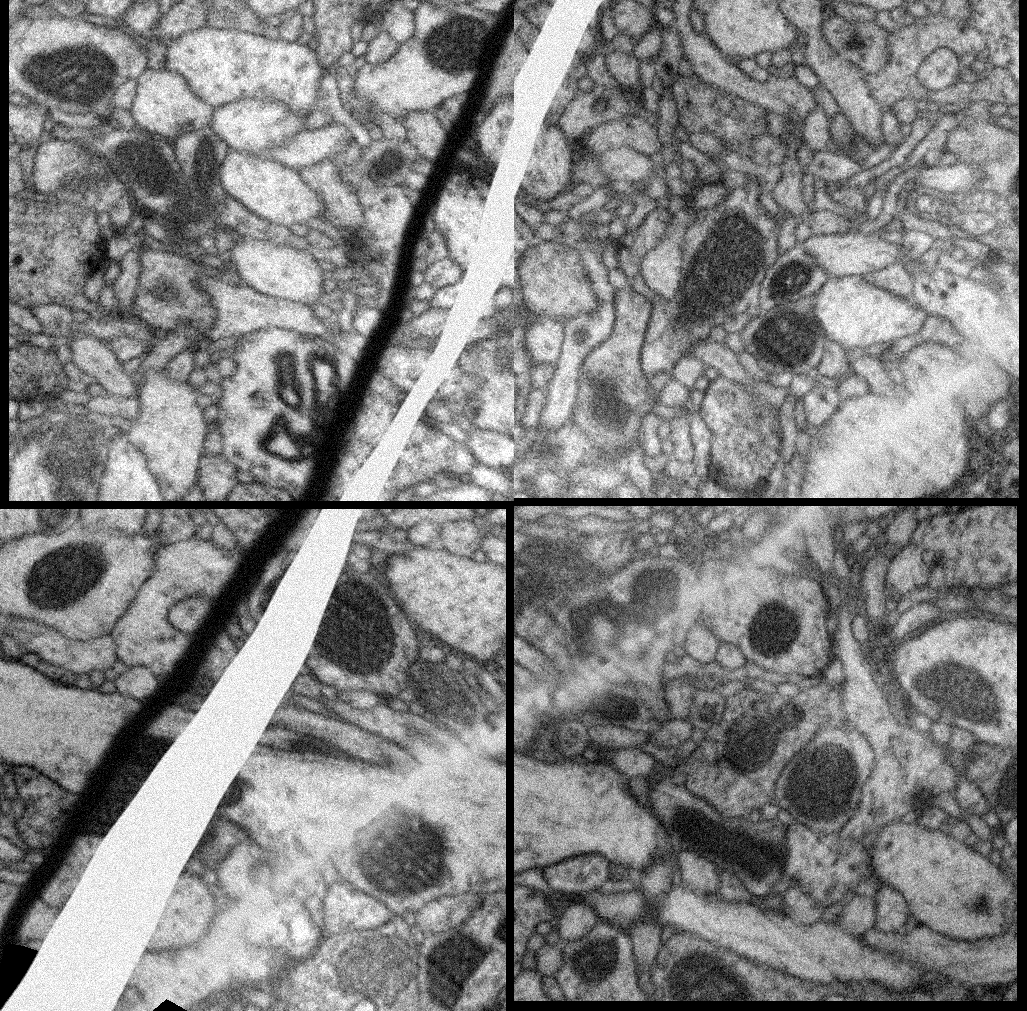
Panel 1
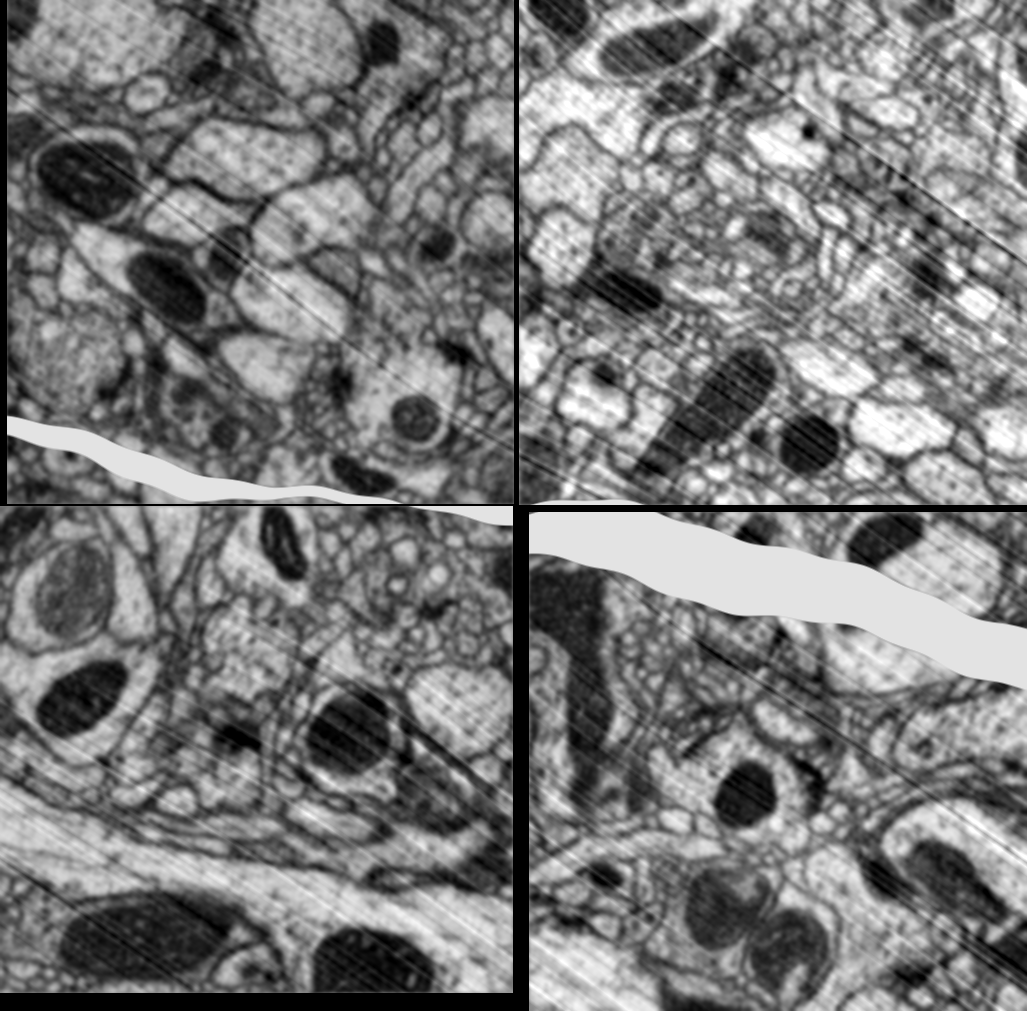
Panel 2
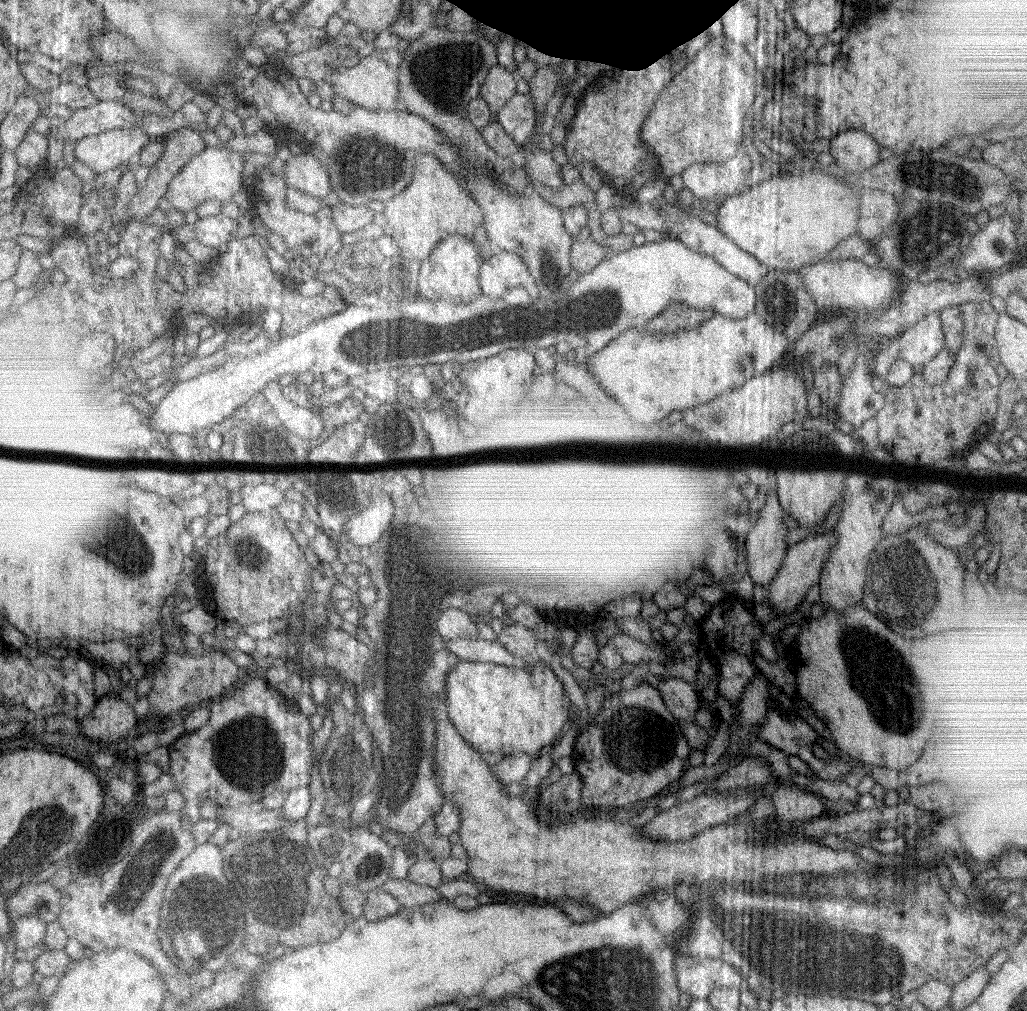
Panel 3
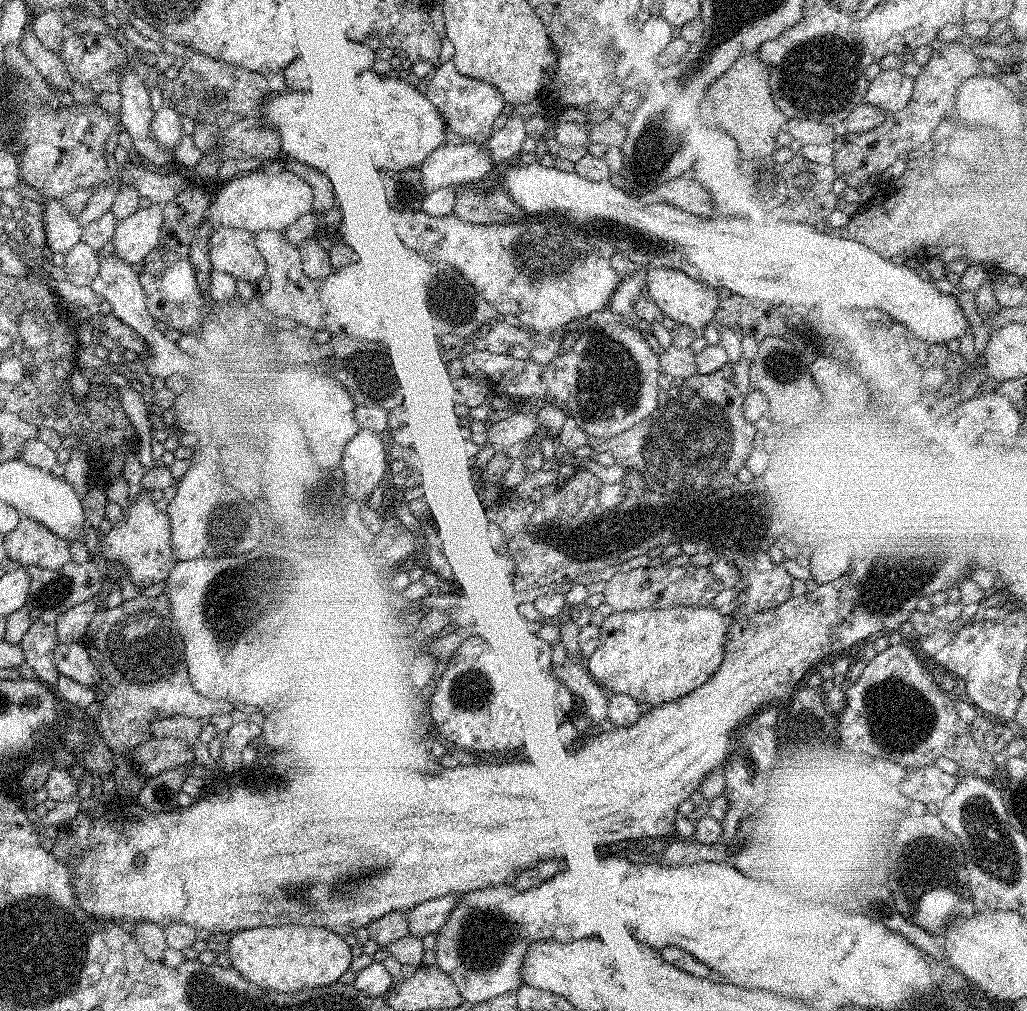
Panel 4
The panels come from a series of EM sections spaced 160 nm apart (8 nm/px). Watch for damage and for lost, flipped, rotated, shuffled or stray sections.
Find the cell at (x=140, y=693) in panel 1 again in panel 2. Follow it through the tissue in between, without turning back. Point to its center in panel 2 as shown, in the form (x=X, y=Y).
(x=129, y=798)

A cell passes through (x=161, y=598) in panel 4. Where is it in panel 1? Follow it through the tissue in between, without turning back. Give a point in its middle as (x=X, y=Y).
(x=19, y=637)

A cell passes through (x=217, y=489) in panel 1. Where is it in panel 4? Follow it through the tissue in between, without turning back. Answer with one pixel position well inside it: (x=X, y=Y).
(x=366, y=462)

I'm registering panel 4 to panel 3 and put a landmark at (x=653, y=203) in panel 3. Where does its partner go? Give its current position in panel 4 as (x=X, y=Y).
(x=528, y=124)

